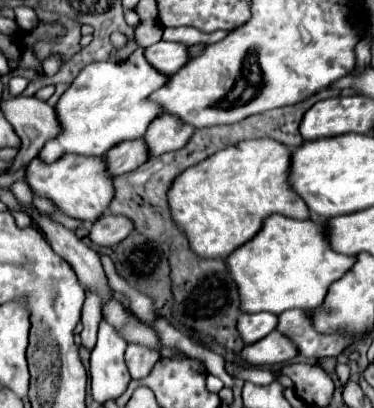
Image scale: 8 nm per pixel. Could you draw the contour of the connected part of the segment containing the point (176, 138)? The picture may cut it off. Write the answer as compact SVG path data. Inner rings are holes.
M161 114L161 118L155 118L149 124L149 130L143 136L143 140L149 146L149 156L161 156L163 152L183 148L193 132L195 128L183 124L179 118L171 114Z

